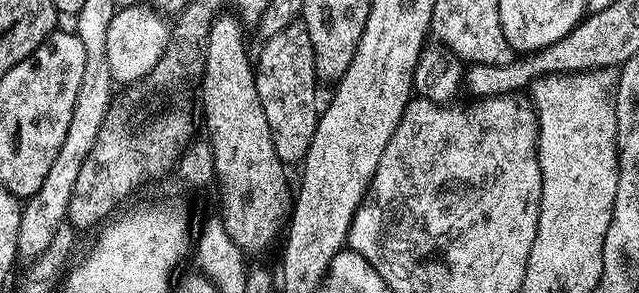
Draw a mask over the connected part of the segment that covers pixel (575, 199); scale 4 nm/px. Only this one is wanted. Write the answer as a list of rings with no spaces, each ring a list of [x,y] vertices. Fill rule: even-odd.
[[[602,67],[583,73],[551,74],[532,82],[529,87],[535,117],[539,123],[539,167],[541,168],[541,204],[537,220],[537,236],[529,258],[535,258],[539,250],[539,262],[543,266],[567,266],[575,270],[579,262],[591,262],[591,258],[603,258],[603,241],[613,212],[613,196],[617,196],[617,170],[619,155],[615,153],[615,104],[613,95],[619,82],[619,67]],[[563,106],[587,106],[566,114]]]

